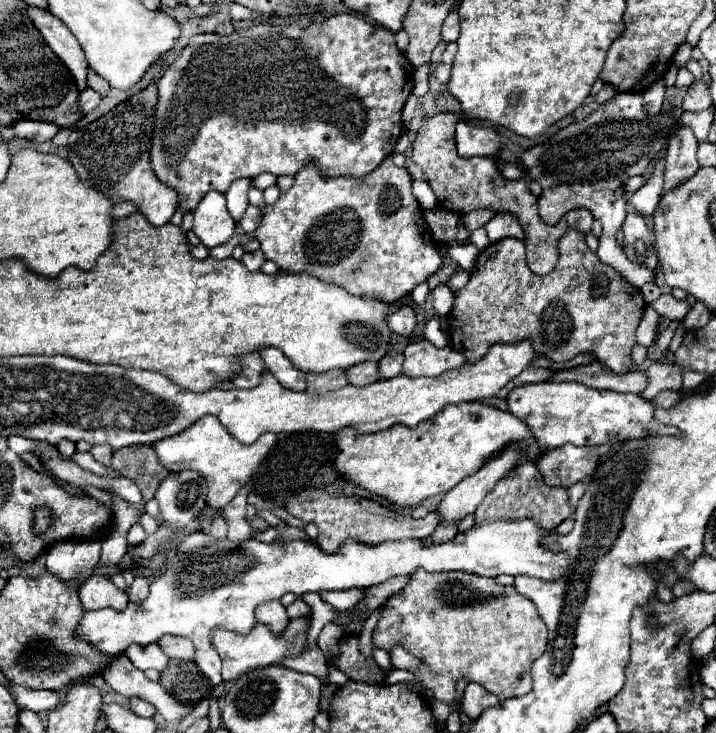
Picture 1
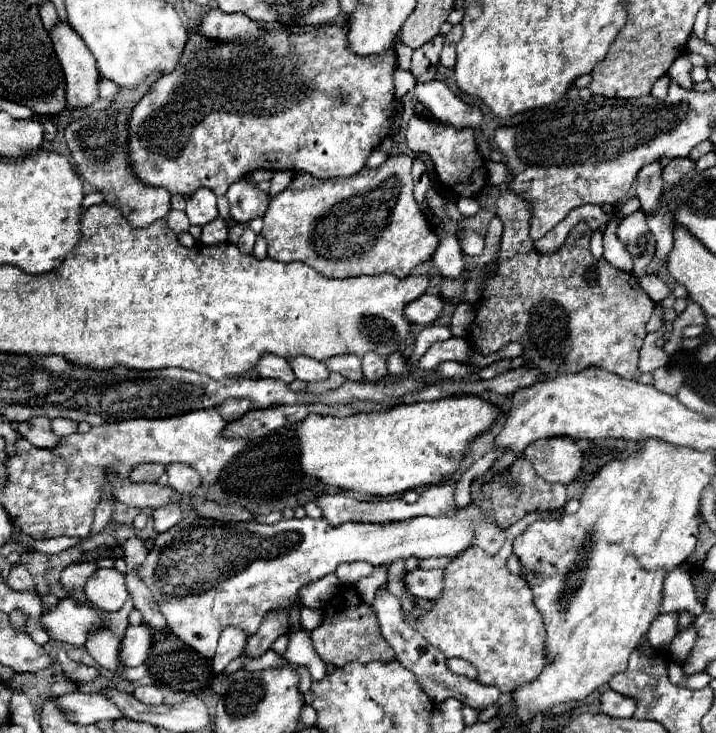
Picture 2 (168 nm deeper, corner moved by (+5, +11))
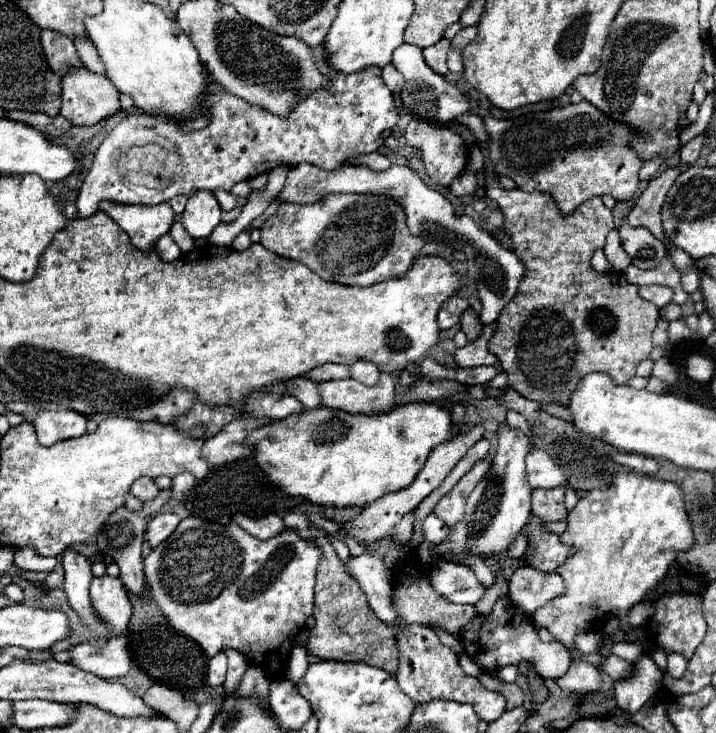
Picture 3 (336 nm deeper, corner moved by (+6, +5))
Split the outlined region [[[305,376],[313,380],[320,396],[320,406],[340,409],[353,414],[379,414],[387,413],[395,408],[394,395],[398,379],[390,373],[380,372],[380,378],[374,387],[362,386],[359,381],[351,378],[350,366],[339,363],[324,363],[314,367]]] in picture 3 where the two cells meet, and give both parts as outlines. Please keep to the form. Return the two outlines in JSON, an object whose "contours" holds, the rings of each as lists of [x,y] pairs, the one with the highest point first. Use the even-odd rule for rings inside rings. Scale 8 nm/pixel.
{"contours":[[[[324,363],[308,371],[305,376],[313,381],[345,380],[351,378],[351,371],[346,364]]],[[[380,372],[378,382],[370,388],[352,378],[313,382],[322,407],[370,415],[387,413],[396,406],[394,389],[398,379],[390,373]]]]}

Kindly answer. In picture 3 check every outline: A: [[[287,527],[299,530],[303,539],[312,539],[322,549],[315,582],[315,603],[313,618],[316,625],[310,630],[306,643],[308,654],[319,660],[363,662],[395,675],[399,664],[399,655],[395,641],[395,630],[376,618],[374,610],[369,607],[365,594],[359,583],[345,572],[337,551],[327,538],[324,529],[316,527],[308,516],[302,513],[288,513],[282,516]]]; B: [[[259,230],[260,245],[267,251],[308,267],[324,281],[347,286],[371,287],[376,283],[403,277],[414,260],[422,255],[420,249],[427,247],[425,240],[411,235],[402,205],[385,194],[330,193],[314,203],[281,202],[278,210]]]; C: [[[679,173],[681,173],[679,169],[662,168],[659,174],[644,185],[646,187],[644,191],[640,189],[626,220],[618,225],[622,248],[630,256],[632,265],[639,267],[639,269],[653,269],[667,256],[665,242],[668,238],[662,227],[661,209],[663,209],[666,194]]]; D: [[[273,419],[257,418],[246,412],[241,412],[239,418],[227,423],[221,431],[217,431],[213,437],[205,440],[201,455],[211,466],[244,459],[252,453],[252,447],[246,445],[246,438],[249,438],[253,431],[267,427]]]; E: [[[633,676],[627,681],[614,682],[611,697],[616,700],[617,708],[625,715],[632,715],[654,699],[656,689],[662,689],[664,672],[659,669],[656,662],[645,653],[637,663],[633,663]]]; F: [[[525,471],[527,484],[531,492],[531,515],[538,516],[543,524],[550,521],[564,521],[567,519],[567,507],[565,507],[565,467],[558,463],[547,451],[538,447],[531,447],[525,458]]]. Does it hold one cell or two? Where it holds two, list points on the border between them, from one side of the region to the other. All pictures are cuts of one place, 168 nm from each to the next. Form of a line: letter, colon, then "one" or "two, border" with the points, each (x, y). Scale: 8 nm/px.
A: one
B: one
C: two, border (623, 223), (633, 226), (643, 225), (664, 242)
D: one
E: one
F: two, border (564, 486), (555, 486), (553, 488), (536, 487), (532, 490)

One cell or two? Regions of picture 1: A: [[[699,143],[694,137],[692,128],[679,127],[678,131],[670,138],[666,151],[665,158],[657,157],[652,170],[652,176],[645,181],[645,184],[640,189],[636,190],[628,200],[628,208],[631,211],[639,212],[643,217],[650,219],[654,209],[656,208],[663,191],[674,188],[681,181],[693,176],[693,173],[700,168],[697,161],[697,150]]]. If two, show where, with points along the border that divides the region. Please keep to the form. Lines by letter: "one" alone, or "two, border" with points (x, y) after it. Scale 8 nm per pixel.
A: two, border (665, 158), (663, 175), (662, 191)

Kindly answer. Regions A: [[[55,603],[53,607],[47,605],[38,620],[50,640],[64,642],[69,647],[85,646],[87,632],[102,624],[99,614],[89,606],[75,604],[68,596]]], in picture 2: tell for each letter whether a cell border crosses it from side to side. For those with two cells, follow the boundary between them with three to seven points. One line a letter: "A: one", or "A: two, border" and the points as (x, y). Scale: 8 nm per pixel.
A: one

